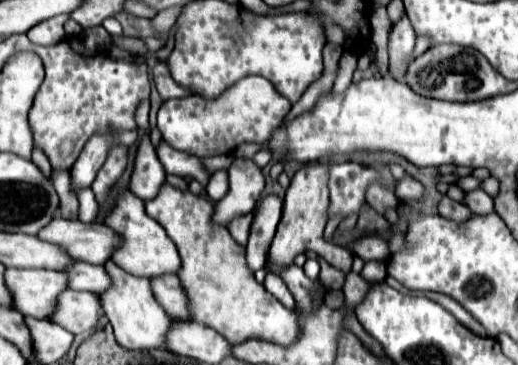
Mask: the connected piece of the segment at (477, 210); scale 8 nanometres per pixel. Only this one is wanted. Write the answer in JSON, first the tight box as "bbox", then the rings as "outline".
{"bbox":[465,189,495,215],"outline":[[[483,189],[469,191],[465,197],[465,205],[475,213],[475,215],[485,215],[485,213],[495,213],[493,207],[493,197],[489,197]]]}

